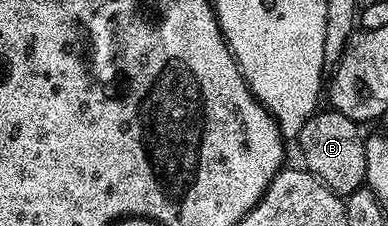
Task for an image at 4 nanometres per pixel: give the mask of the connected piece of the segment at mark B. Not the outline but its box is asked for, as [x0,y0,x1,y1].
[296,109,365,197]

